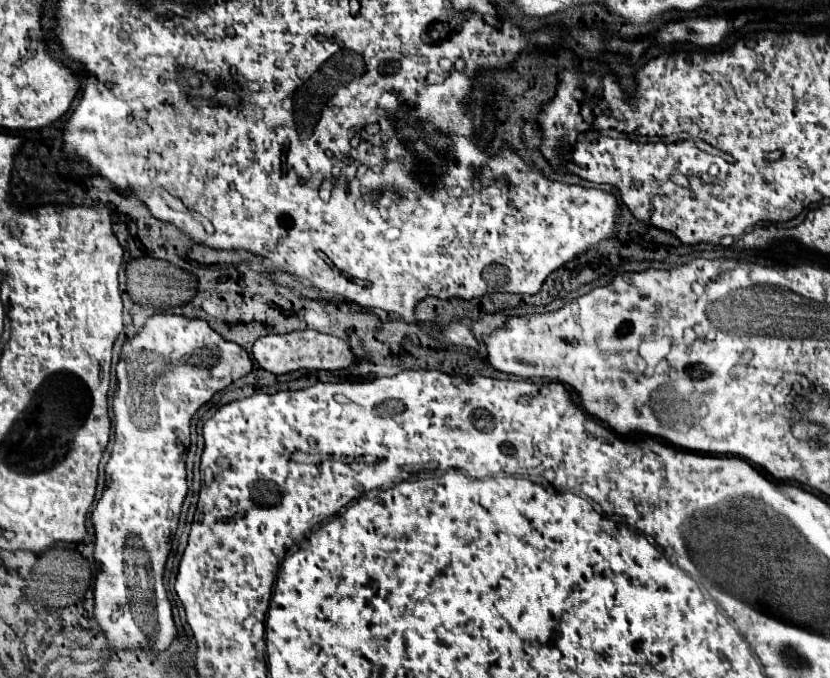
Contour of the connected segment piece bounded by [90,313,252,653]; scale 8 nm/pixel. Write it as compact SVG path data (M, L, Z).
M156 313L122 345L120 361L116 365L118 391L112 399L114 445L110 461L106 463L106 487L90 517L96 535L94 619L108 641L106 649L150 649L162 653L178 637L162 577L170 541L176 533L180 509L188 493L186 449L190 445L190 421L214 393L250 371L250 355L238 343L220 337L204 319Z

